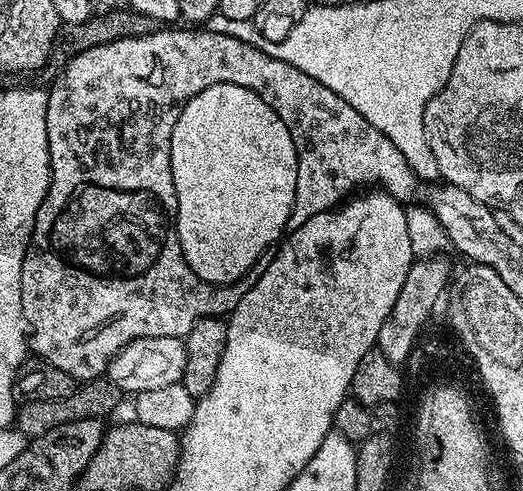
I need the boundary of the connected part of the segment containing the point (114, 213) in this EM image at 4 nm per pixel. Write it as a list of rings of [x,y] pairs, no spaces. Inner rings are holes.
[[[164,26],[145,36],[131,36],[114,42],[106,42],[102,46],[94,46],[90,50],[82,50],[82,54],[78,54],[64,65],[62,71],[57,75],[61,76],[53,82],[52,88],[47,89],[46,134],[48,135],[48,153],[50,154],[52,177],[46,198],[36,215],[32,241],[28,244],[28,253],[22,262],[22,310],[24,311],[24,322],[28,326],[28,343],[31,351],[39,359],[52,364],[58,370],[66,370],[66,374],[70,374],[78,382],[101,379],[107,373],[110,361],[126,345],[138,338],[150,338],[151,336],[179,336],[183,338],[199,320],[205,320],[208,316],[227,317],[236,309],[238,302],[242,302],[244,295],[252,289],[253,277],[248,274],[241,277],[240,280],[234,281],[233,284],[221,285],[208,284],[202,278],[198,278],[190,266],[180,262],[182,258],[176,258],[176,247],[178,246],[174,246],[174,242],[179,242],[179,240],[168,240],[168,244],[164,248],[164,256],[154,254],[154,232],[156,232],[156,224],[160,224],[158,222],[160,208],[150,208],[154,202],[154,196],[156,198],[160,196],[164,204],[173,204],[176,200],[174,178],[170,170],[170,138],[174,134],[174,122],[178,122],[178,114],[182,114],[186,102],[190,102],[190,98],[202,94],[202,90],[215,84],[233,84],[234,86],[249,88],[252,92],[260,95],[274,110],[274,114],[278,114],[278,118],[282,118],[282,122],[288,127],[294,138],[294,146],[296,148],[312,148],[312,156],[304,156],[304,164],[298,162],[298,172],[320,172],[320,176],[324,176],[324,172],[328,172],[330,190],[334,194],[344,194],[349,191],[348,180],[344,180],[344,148],[364,148],[364,152],[368,152],[367,185],[382,186],[383,191],[387,192],[389,196],[393,196],[395,200],[401,202],[415,201],[419,197],[416,195],[419,194],[420,187],[422,187],[420,177],[409,166],[402,150],[398,150],[398,146],[394,146],[394,142],[390,142],[390,138],[386,138],[386,134],[382,134],[382,130],[370,126],[370,122],[366,122],[366,118],[362,118],[362,114],[358,114],[358,110],[354,110],[354,106],[350,106],[350,102],[346,102],[338,94],[334,94],[334,90],[322,86],[322,82],[310,78],[310,74],[298,70],[298,66],[282,62],[277,56],[267,56],[263,47],[238,42],[238,38],[230,38],[226,34],[214,34],[207,30],[195,32],[192,29],[195,27],[192,26],[180,27]],[[320,148],[332,148],[332,152],[328,152],[328,156],[324,156],[324,152],[320,152]]]

